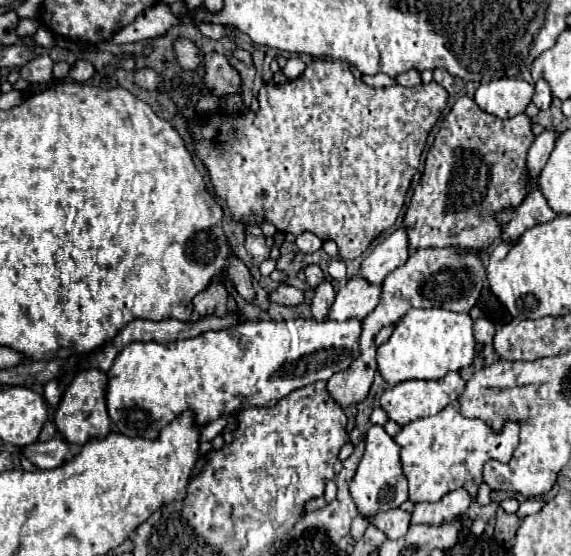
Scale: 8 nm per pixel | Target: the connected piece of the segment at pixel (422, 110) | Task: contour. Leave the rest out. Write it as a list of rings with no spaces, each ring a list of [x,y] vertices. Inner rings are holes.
[[[313,60],[307,64],[305,72],[297,80],[287,80],[287,82],[275,84],[275,86],[265,84],[261,88],[261,104],[259,104],[257,114],[249,112],[247,116],[243,116],[243,114],[231,116],[231,114],[217,112],[217,114],[201,120],[201,124],[193,124],[193,144],[195,144],[195,152],[197,152],[199,160],[209,170],[209,178],[215,188],[215,194],[221,200],[225,200],[227,208],[231,210],[231,216],[237,222],[261,224],[263,220],[269,220],[275,224],[275,228],[279,232],[283,232],[283,234],[291,232],[295,236],[303,234],[303,232],[313,232],[321,240],[337,242],[341,258],[357,258],[369,248],[369,244],[379,234],[383,234],[385,230],[389,230],[395,224],[395,220],[405,204],[405,196],[411,186],[411,178],[419,168],[421,152],[425,148],[427,136],[429,136],[431,128],[435,126],[435,122],[439,120],[439,116],[443,114],[447,100],[449,100],[447,90],[435,80],[431,80],[429,84],[419,84],[419,86],[411,86],[411,88],[403,88],[399,84],[395,84],[391,88],[371,88],[353,76],[353,72],[349,70],[349,64],[345,60]]]

